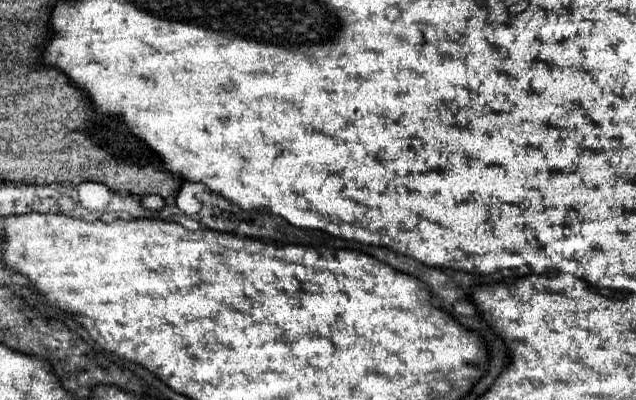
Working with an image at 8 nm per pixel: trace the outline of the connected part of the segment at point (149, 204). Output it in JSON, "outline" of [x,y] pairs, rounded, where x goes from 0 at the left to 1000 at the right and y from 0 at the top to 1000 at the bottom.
{"outline":[[[228,490],[228,495],[222,495],[219,505],[222,505],[225,520],[231,520],[231,525],[237,525],[237,530],[253,525],[256,510],[259,510],[259,500],[256,500],[253,490]]]}

